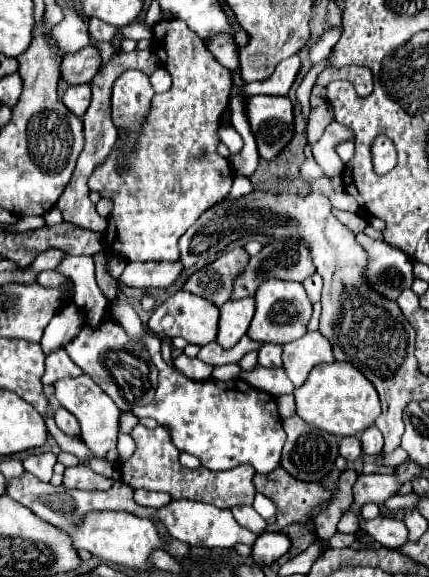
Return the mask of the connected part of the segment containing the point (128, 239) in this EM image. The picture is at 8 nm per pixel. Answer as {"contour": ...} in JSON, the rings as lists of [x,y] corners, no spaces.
{"contour":[[[163,19],[163,21],[159,21],[155,27],[153,27],[153,51],[155,51],[155,55],[159,57],[159,61],[161,61],[161,65],[169,71],[169,75],[171,75],[171,79],[173,79],[173,85],[171,88],[161,94],[155,94],[151,101],[151,109],[149,109],[149,115],[145,117],[145,121],[141,123],[141,127],[139,127],[139,139],[137,141],[133,141],[133,147],[131,147],[131,153],[127,153],[127,157],[121,161],[121,149],[125,149],[125,137],[129,137],[129,135],[123,135],[123,131],[119,133],[119,137],[117,137],[117,143],[115,143],[115,147],[111,149],[111,153],[107,155],[107,159],[101,163],[101,165],[97,165],[95,167],[95,171],[93,171],[93,175],[89,177],[89,187],[91,187],[91,191],[97,191],[101,197],[111,197],[113,201],[115,201],[115,205],[113,205],[113,211],[111,211],[111,215],[107,217],[107,221],[109,221],[109,227],[107,227],[107,233],[105,233],[105,245],[107,245],[107,249],[111,251],[111,253],[115,253],[115,255],[119,255],[119,257],[123,257],[123,259],[127,259],[127,261],[179,261],[179,247],[177,247],[177,241],[179,241],[179,237],[199,219],[199,215],[205,211],[205,209],[209,209],[211,205],[217,205],[227,193],[229,193],[229,189],[231,189],[231,185],[233,185],[233,171],[231,171],[231,165],[229,165],[229,161],[227,159],[223,159],[223,157],[219,157],[217,155],[217,145],[219,145],[219,139],[217,139],[217,129],[219,129],[219,119],[221,119],[221,113],[227,109],[227,105],[229,105],[229,89],[231,89],[231,85],[233,85],[233,81],[231,81],[231,75],[229,75],[229,71],[223,67],[223,65],[219,65],[219,61],[213,57],[213,53],[209,53],[209,49],[205,47],[205,43],[199,39],[199,37],[195,37],[195,33],[191,33],[189,29],[187,29],[187,25],[183,25],[183,21],[179,21],[179,19]]]}

